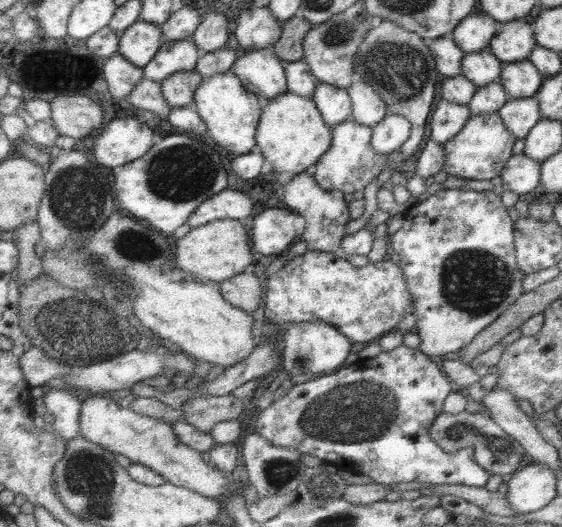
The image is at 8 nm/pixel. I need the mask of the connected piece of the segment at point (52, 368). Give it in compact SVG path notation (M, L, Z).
M32 346L19 359L19 368L23 371L23 376L30 387L42 387L48 384L51 379L63 379L65 375L69 375L71 365L51 358L40 348Z

